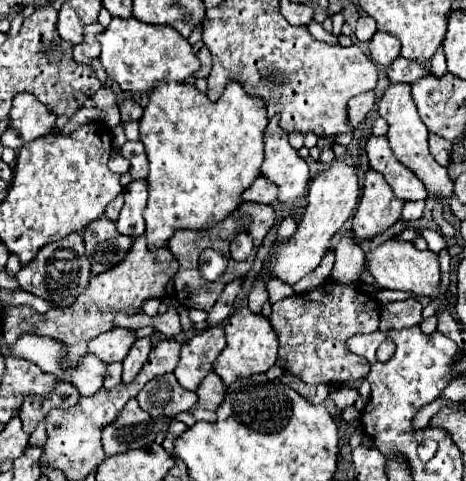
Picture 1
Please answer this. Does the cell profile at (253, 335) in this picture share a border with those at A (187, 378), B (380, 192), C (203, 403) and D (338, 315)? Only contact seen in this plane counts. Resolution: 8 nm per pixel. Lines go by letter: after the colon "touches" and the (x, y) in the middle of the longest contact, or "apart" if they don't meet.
A: touches (225, 342)
B: apart
C: touches (220, 378)
D: touches (277, 337)

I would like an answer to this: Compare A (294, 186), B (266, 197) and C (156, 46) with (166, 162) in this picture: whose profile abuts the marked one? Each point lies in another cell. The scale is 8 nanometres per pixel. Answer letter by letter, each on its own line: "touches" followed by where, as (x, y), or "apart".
A: touches (263, 146)
B: touches (248, 188)
C: touches (164, 82)

